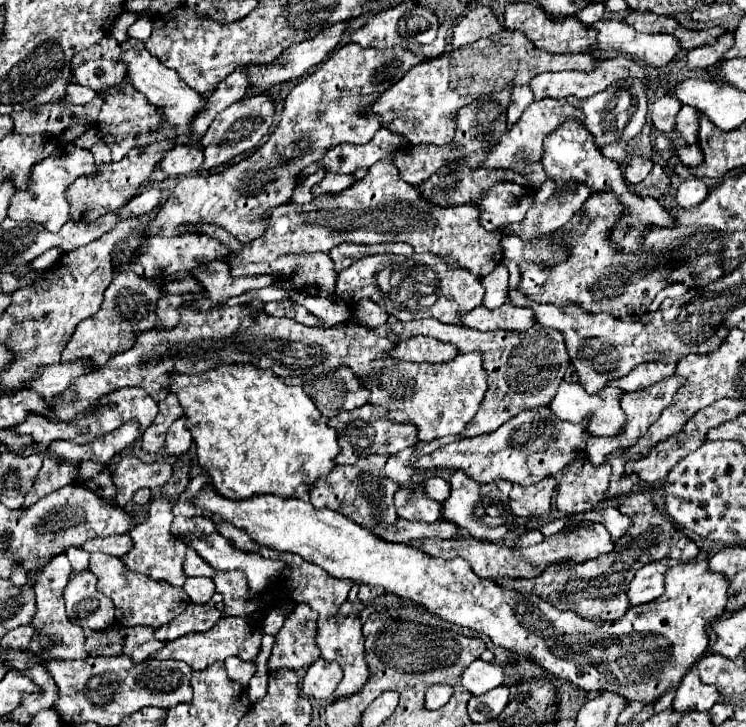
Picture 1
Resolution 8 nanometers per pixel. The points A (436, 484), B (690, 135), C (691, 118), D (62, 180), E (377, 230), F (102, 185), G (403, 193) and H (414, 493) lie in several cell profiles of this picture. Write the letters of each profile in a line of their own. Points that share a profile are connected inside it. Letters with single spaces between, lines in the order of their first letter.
A
B C
D
E G
F
H

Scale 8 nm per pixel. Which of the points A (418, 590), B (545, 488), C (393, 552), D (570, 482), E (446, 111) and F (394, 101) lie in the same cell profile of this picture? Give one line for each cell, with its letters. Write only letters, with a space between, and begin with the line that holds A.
A C
B
D
E F

